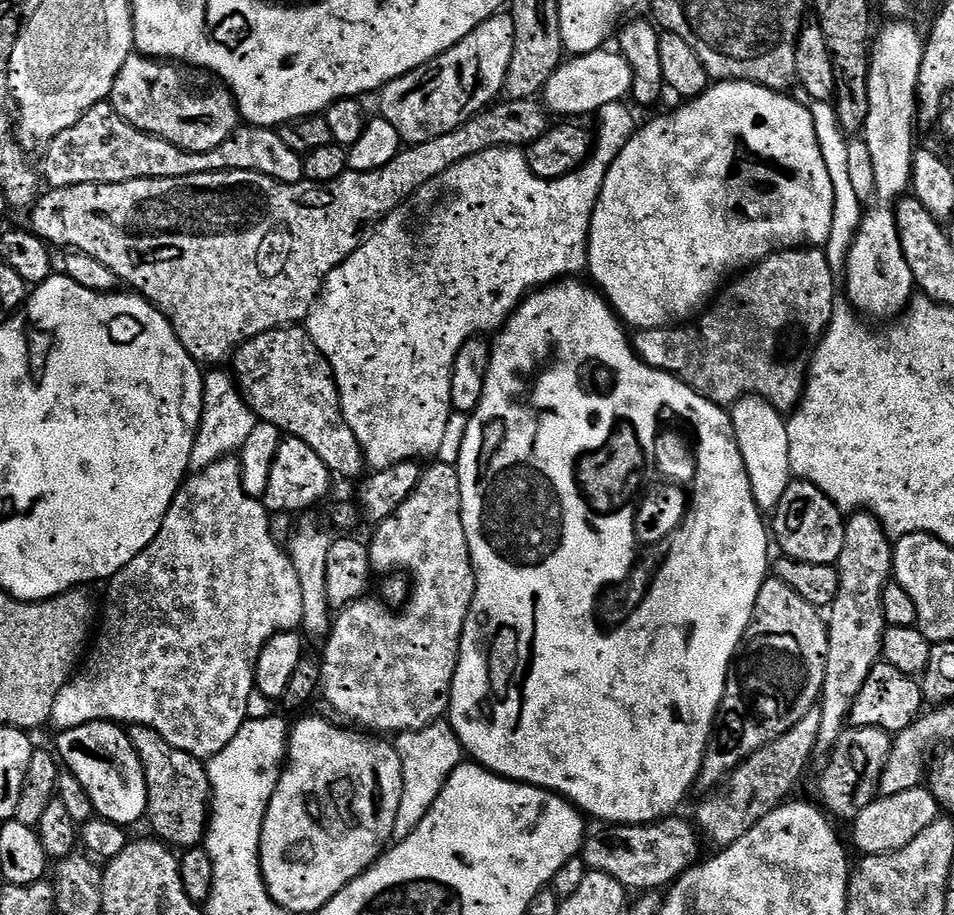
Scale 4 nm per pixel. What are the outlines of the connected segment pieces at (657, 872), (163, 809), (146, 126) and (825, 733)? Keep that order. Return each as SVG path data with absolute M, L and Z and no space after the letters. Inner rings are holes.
M665 818L663 820L657 820L650 824L621 824L619 826L613 827L611 829L612 833L604 832L601 836L596 836L587 841L582 849L582 857L584 856L584 860L589 865L587 866L591 871L594 872L608 872L614 879L618 881L619 884L623 884L625 889L633 890L632 888L644 888L640 890L660 890L656 888L660 888L665 884L665 886L671 885L673 882L680 879L681 876L684 875L685 872L697 861L696 855L700 852L700 840L701 837L698 835L697 829L687 824L684 820L676 820L677 818Z
M136 726L131 729L130 735L132 745L144 763L144 777L148 787L147 819L164 824L164 829L158 833L159 839L176 850L201 847L206 835L203 827L176 828L176 824L203 825L209 819L213 797L207 767L197 757L170 746L170 742L166 742L166 738L162 738L162 734L153 728Z
M143 54L130 55L126 62L122 62L122 70L118 70L118 78L114 78L110 102L114 110L118 110L118 114L122 114L122 118L138 130L149 132L151 136L162 138L187 152L205 152L214 150L214 146L222 146L222 142L230 138L242 120L232 91L212 73L183 62L169 62Z
M860 510L857 513L857 516L849 515L846 520L846 542L838 561L840 592L830 607L832 616L827 617L828 661L819 705L822 714L820 735L825 741L835 741L845 731L852 704L862 686L866 686L876 664L881 663L885 651L884 589L894 576L894 544L883 524L871 512Z

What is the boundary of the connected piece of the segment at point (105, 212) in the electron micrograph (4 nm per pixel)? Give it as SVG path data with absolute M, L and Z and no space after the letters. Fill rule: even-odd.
M505 99L504 104L496 104L493 108L485 110L481 116L477 114L469 115L468 121L454 130L450 134L442 134L438 138L430 138L430 142L422 142L411 146L401 147L396 157L382 169L374 169L369 172L353 172L351 170L343 172L338 178L331 180L329 184L318 184L315 182L301 182L299 184L283 184L266 174L257 172L247 172L246 170L230 170L229 172L203 172L202 174L190 174L186 178L162 178L161 180L131 180L130 182L118 182L117 184L79 184L69 188L52 188L45 191L36 201L31 209L32 224L31 231L35 232L41 240L49 245L65 244L68 250L85 252L90 258L98 258L110 271L115 273L119 281L129 280L133 284L135 291L150 303L156 305L161 312L167 316L172 327L175 328L182 346L196 359L201 366L220 366L223 360L231 361L235 357L236 349L245 344L248 340L253 340L258 334L266 334L275 328L286 328L299 325L307 321L312 314L312 308L316 304L316 299L320 296L320 291L324 289L326 278L330 270L334 270L344 261L347 256L354 254L364 245L365 240L372 235L373 231L379 228L382 221L393 215L397 211L403 200L408 200L419 188L427 186L431 180L439 181L445 172L449 172L458 162L478 154L482 150L491 148L518 148L532 144L538 138L547 134L550 127L550 113L539 99L531 100L509 100Z

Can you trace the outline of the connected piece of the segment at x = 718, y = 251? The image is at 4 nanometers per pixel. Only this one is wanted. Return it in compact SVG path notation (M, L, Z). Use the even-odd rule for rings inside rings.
M750 80L713 83L707 91L695 99L689 99L684 105L685 108L680 108L661 120L650 121L645 128L643 125L636 135L621 147L616 161L608 169L604 188L600 191L600 201L592 215L592 229L588 231L587 271L592 272L593 278L596 279L595 287L603 293L609 305L618 313L619 319L625 325L633 324L634 327L640 328L636 330L664 330L677 322L688 322L684 321L688 319L691 321L713 303L717 293L737 274L759 264L774 252L805 246L824 246L831 237L835 206L834 185L816 140L814 115L811 111L807 112L798 101L791 100L788 94L781 94L777 89L754 84Z

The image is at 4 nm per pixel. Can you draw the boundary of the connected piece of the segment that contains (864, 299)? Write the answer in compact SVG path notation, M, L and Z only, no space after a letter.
M891 207L868 212L863 217L855 243L848 251L847 268L848 296L866 315L899 317L909 307L914 296L914 281L900 245L900 233Z

